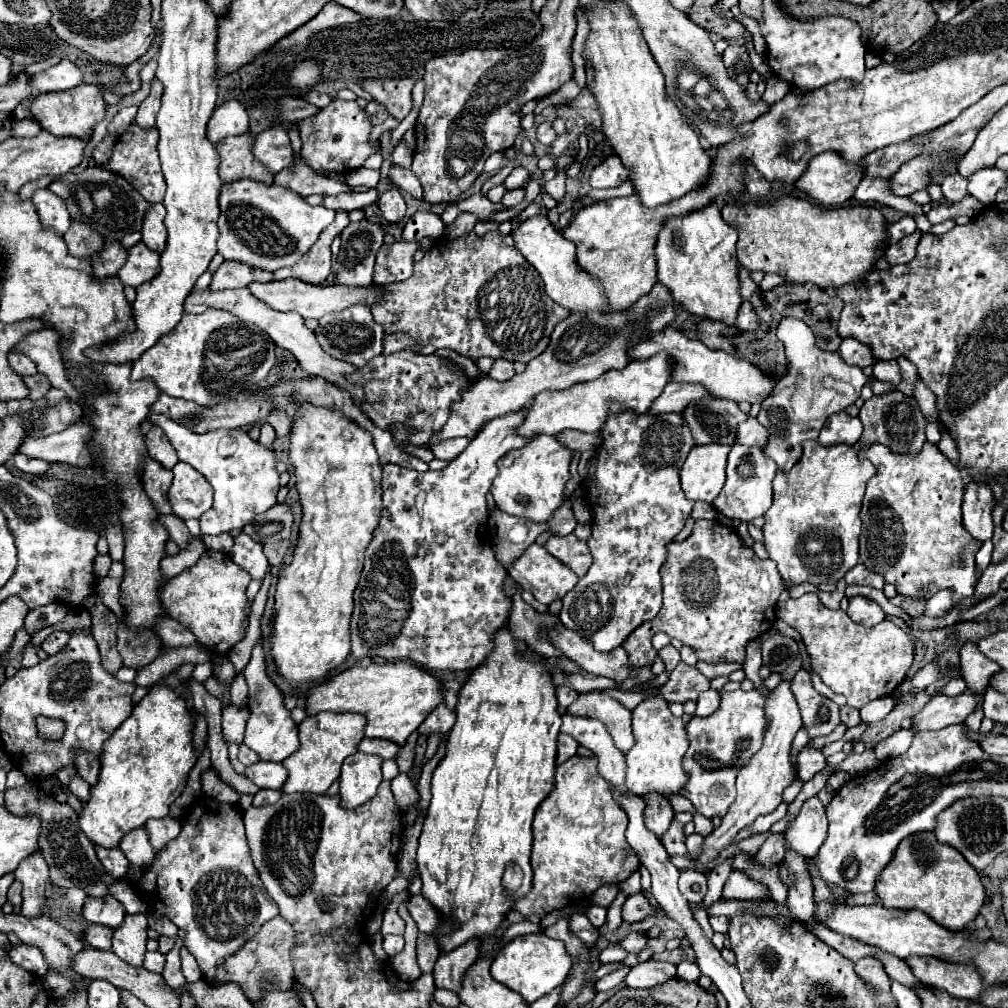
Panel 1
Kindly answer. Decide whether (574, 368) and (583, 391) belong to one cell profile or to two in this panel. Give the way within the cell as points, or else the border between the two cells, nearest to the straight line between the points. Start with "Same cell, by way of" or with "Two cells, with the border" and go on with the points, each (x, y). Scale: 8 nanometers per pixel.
Two cells, with the border (522, 410), (542, 392), (565, 390), (578, 382), (595, 380), (611, 369), (625, 368), (632, 360)

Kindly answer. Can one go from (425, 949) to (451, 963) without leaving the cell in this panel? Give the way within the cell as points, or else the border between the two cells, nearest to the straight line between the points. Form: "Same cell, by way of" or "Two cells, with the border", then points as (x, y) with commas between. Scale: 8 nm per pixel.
Two cells, with the border (432, 973), (435, 963), (438, 961), (440, 954)

